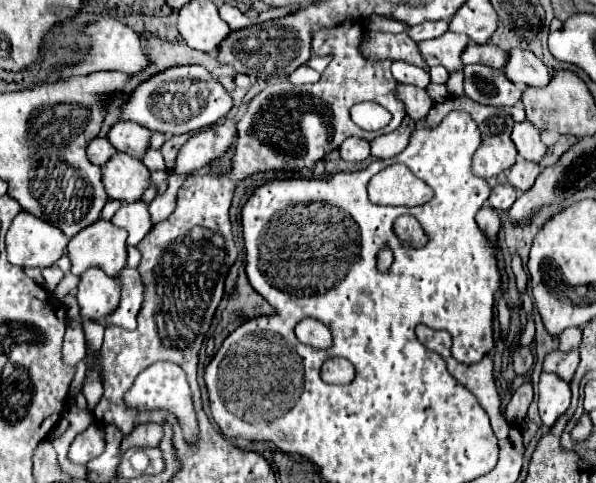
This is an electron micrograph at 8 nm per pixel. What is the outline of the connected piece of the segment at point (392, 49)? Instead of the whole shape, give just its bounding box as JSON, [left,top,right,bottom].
[361,31,425,69]

